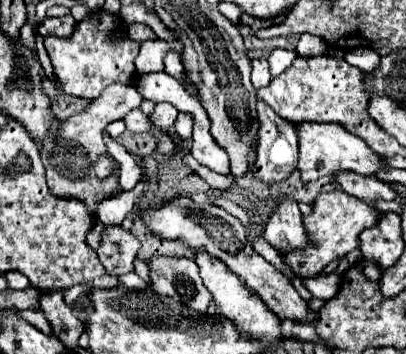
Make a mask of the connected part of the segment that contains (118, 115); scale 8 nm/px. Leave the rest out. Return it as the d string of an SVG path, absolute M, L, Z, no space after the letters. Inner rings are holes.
M113 83L85 111L75 113L67 121L61 121L61 133L57 137L49 137L49 141L45 141L45 145L41 145L41 159L45 161L49 187L53 187L55 193L69 193L73 197L81 197L85 201L85 205L89 205L89 209L95 209L95 203L99 199L105 199L111 193L115 193L117 181L113 181L113 179L117 179L117 173L109 175L107 179L99 179L93 171L97 159L101 155L107 155L107 147L103 143L101 131L111 121L123 119L131 109L139 107L141 101L143 101L143 97L135 85ZM77 145L81 145L83 149L77 149Z

